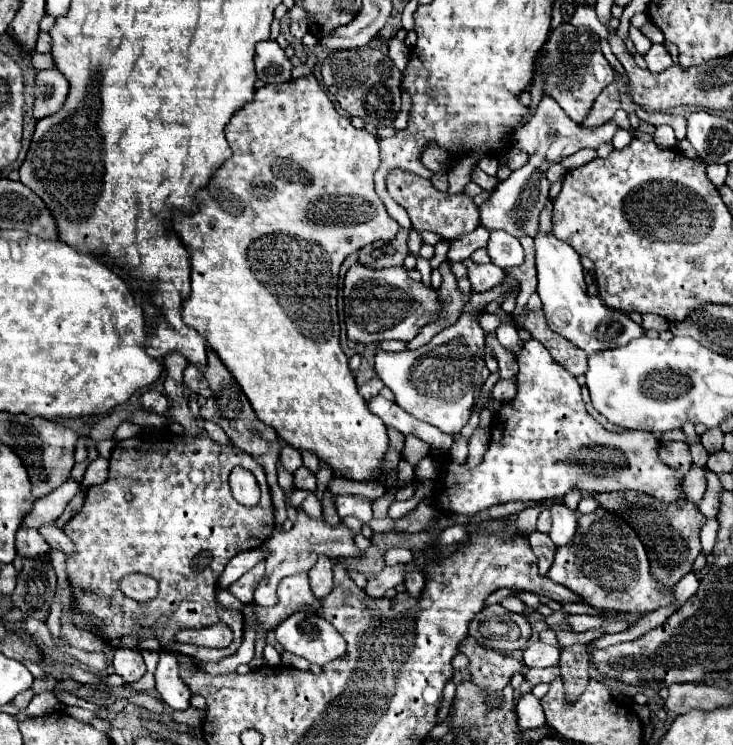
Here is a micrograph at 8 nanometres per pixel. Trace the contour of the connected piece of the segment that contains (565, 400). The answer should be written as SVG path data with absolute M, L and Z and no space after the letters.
M535 339L527 341L521 349L521 353L517 355L517 361L519 361L519 373L517 373L517 395L513 401L509 403L503 403L503 407L499 409L499 413L495 415L493 419L493 431L491 431L491 441L489 441L489 449L483 457L483 461L475 467L475 469L467 469L467 465L457 465L457 463L443 463L441 467L441 475L437 479L437 503L443 511L451 511L451 513L461 513L461 515L475 515L483 509L489 509L493 505L499 505L499 503L507 503L507 501L531 501L531 499L561 499L569 489L579 489L581 493L605 493L605 491L625 491L625 489L635 489L635 491L643 491L643 493L649 493L651 497L657 497L661 501L679 501L679 499L687 499L683 489L681 489L681 481L683 481L683 475L675 469L669 469L663 461L659 461L659 441L655 439L653 433L649 431L623 431L623 433L613 433L613 431L607 431L603 425L599 425L585 409L585 403L581 399L581 387L577 383L577 379L567 373L565 367L561 367L551 355L549 351Z

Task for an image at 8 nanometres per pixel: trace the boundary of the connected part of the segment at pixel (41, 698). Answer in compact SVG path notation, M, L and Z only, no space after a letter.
M45 691L45 693L37 695L37 697L33 697L33 701L27 707L27 713L29 715L45 715L45 713L51 713L57 703L59 703L59 699L53 693Z

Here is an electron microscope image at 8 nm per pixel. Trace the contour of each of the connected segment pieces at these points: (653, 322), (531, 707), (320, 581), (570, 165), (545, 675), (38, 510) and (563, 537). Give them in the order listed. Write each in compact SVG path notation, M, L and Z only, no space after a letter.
M643 315L643 329L655 329L655 331L667 331L669 329L669 321L665 321L663 317L657 315Z
M531 692L521 695L516 705L517 717L519 717L519 729L535 729L539 725L545 725L546 717L541 702Z
M319 557L321 561L315 563L315 567L309 571L309 579L311 579L311 589L313 595L319 595L321 599L333 591L333 569L331 569L331 561L327 557Z
M583 149L583 151L577 151L577 153L569 155L567 159L563 159L561 165L563 165L567 171L573 171L573 169L577 169L577 167L593 161L595 157L597 157L597 151L595 151L595 149Z
M553 665L547 669L531 669L525 675L525 679L531 681L531 685L539 685L539 683L551 683L557 675L559 675L559 669L557 669L557 665Z
M69 478L65 485L61 485L61 489L55 489L47 497L37 499L29 517L23 519L23 525L39 529L41 525L49 525L49 523L57 521L57 517L61 517L61 513L65 511L67 503L79 491L79 487L81 487L79 483L75 483L72 478Z
M555 503L551 505L551 531L549 537L553 539L555 545L565 545L571 541L575 535L579 513L571 511L565 503Z

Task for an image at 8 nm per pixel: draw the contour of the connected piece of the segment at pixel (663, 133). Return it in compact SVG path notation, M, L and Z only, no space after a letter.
M659 125L659 127L655 127L653 139L655 139L657 145L669 147L669 149L675 149L675 145L677 145L677 139L675 139L675 133L673 133L671 125Z

